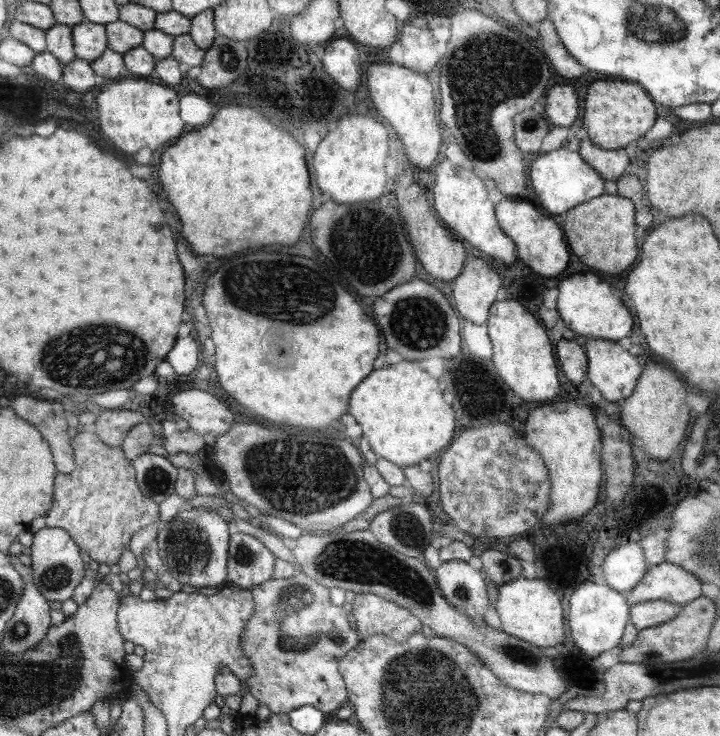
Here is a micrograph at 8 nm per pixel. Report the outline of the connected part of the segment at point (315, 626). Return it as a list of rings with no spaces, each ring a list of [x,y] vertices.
[[[295,572],[290,578],[272,579],[250,591],[256,608],[243,634],[242,648],[251,658],[255,672],[244,682],[245,692],[276,714],[310,705],[326,715],[346,704],[347,687],[338,665],[346,653],[358,646],[358,630],[350,626],[344,608],[330,602],[328,587],[302,572]]]

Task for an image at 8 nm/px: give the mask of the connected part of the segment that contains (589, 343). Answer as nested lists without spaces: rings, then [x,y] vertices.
[[[585,338],[582,344],[587,356],[587,376],[602,393],[606,405],[621,403],[622,400],[631,397],[639,382],[638,378],[641,377],[640,374],[643,374],[640,362],[634,356],[630,356],[626,348],[620,350],[621,344],[616,344],[614,341]]]

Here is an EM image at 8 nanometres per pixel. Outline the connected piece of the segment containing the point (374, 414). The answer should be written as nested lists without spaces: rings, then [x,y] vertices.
[[[392,364],[390,368],[374,370],[372,378],[352,394],[352,410],[347,414],[358,421],[363,429],[362,437],[368,439],[377,456],[400,469],[418,465],[420,460],[446,448],[454,436],[456,416],[438,388],[438,380],[418,364]]]

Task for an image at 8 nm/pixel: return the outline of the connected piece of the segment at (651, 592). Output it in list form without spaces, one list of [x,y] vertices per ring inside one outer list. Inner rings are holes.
[[[665,560],[648,568],[646,576],[630,591],[628,602],[664,600],[685,605],[702,596],[702,582],[694,574]]]

